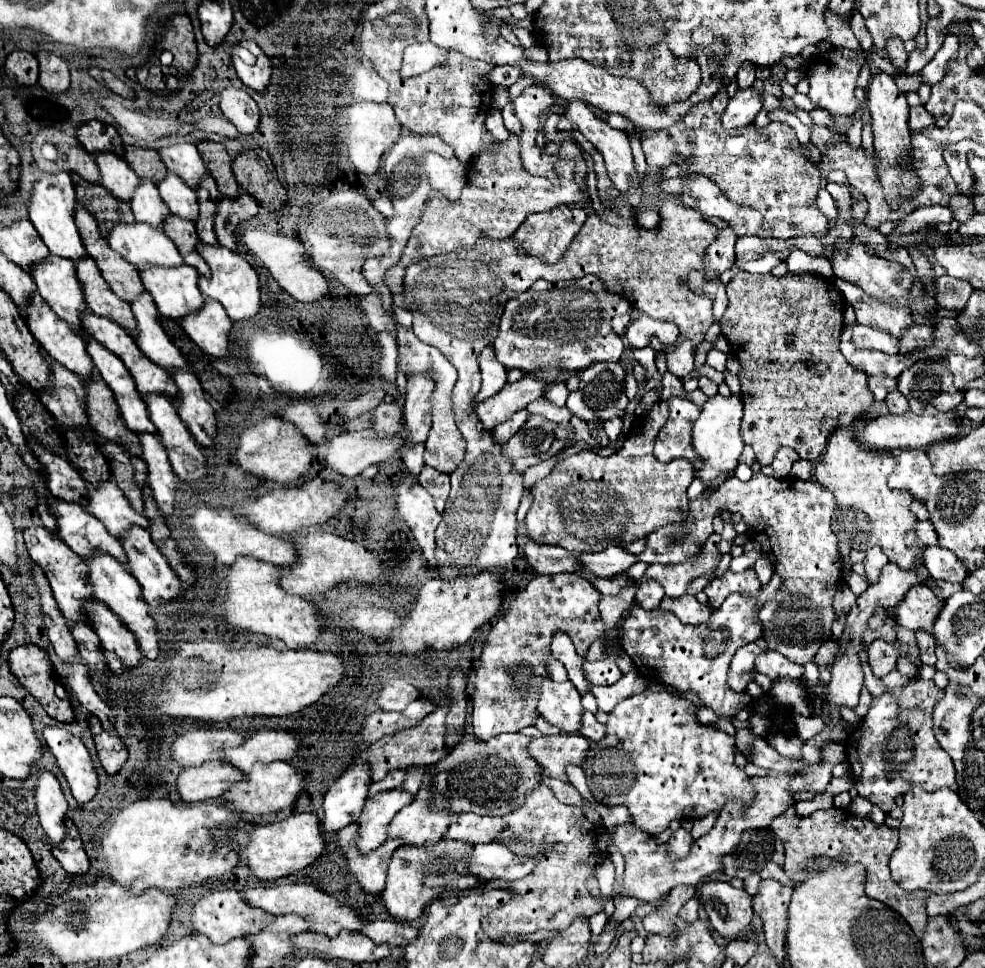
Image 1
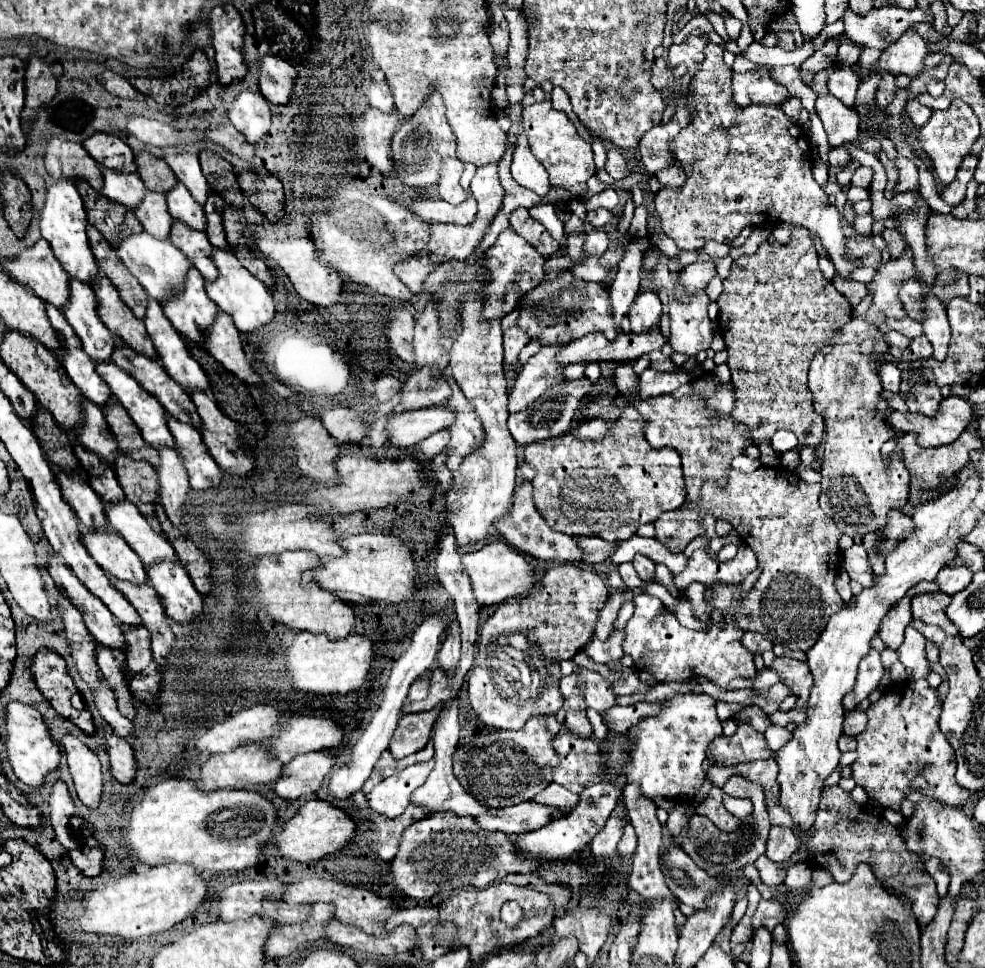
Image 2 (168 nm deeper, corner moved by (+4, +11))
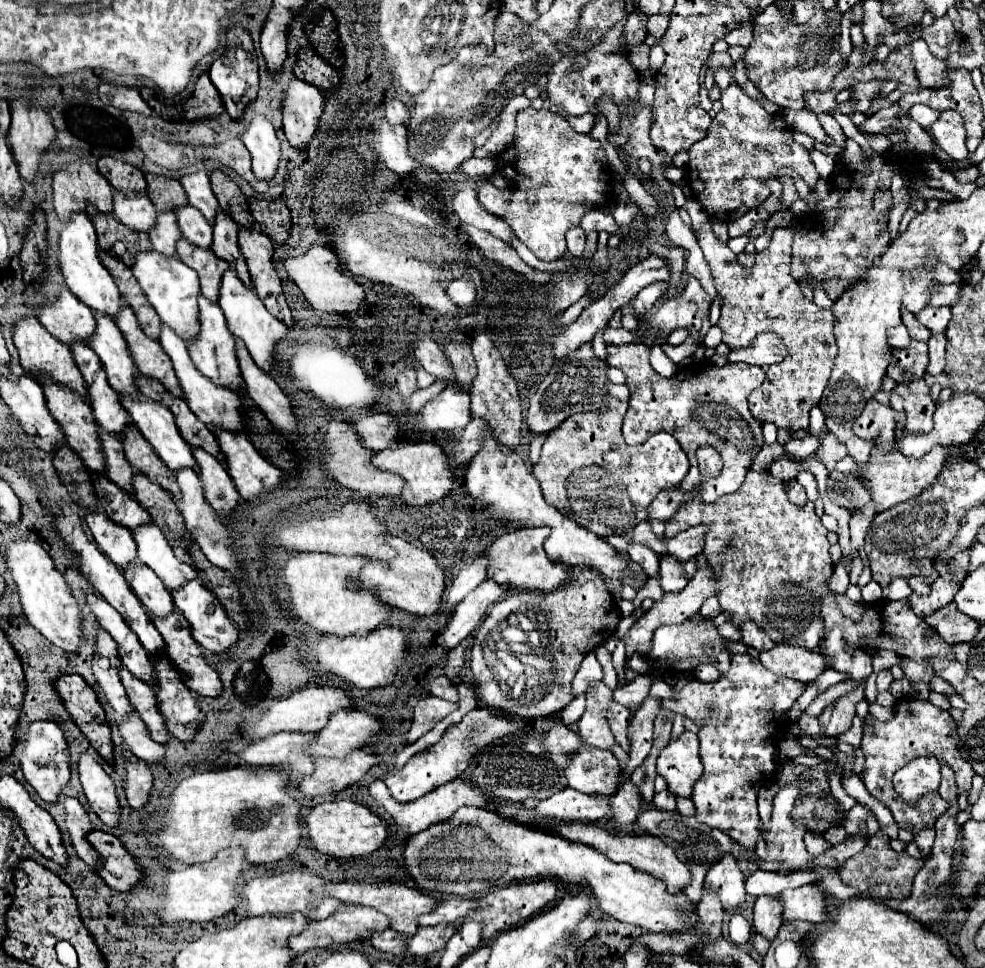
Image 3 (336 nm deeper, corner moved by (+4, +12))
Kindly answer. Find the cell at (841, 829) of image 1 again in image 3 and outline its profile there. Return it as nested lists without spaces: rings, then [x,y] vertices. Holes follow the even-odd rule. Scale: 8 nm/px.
[[[878,831],[876,835],[868,837],[868,845],[860,853],[850,857],[840,867],[838,873],[840,873],[842,883],[858,887],[860,891],[868,891],[868,893],[872,891],[872,895],[878,897],[878,899],[900,899],[900,901],[904,901],[904,899],[910,897],[914,875],[920,871],[922,865],[924,865],[922,859],[914,859],[906,851],[896,853],[890,847],[890,837],[886,833],[882,833],[882,831]]]

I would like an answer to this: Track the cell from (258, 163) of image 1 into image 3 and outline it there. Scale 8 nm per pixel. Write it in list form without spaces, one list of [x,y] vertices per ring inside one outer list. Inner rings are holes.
[[[248,199],[248,207],[250,207],[254,221],[262,229],[262,233],[272,237],[274,243],[286,241],[292,221],[290,221],[290,211],[282,201],[278,201],[278,199],[274,199],[274,201]]]

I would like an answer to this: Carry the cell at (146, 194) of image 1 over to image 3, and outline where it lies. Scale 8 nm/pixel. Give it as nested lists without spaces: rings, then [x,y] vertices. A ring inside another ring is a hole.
[[[158,211],[156,215],[156,225],[148,231],[152,247],[160,253],[174,255],[176,253],[176,241],[182,237],[174,211]]]

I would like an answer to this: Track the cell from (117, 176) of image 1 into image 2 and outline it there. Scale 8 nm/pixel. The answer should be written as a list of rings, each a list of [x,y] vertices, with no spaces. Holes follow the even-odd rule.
[[[104,168],[102,174],[104,174],[102,194],[108,200],[118,202],[134,212],[136,206],[140,206],[140,198],[144,198],[146,194],[146,186],[140,180],[140,176],[138,174],[118,174],[108,168]]]

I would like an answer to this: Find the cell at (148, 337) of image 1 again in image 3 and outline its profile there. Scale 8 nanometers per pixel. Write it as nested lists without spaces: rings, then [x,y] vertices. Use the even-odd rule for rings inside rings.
[[[162,323],[162,331],[160,331],[160,345],[162,349],[166,351],[166,355],[172,359],[174,363],[174,371],[176,371],[176,377],[180,381],[180,387],[182,387],[182,393],[184,393],[184,399],[188,403],[188,407],[192,409],[192,413],[202,421],[206,423],[208,427],[212,425],[222,425],[222,427],[228,427],[230,431],[242,431],[244,429],[244,423],[242,423],[242,415],[240,415],[240,401],[238,401],[238,395],[226,387],[220,387],[216,385],[212,379],[204,377],[194,365],[192,365],[192,359],[188,357],[188,349],[184,345],[184,341],[180,341],[180,337],[176,333],[172,333],[172,329],[168,325]]]

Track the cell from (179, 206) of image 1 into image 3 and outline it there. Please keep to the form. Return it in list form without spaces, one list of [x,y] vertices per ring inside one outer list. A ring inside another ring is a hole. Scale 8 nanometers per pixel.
[[[182,205],[176,209],[176,219],[182,231],[182,237],[188,241],[200,245],[200,247],[210,247],[212,243],[212,225],[204,219],[204,215],[192,207],[192,205]]]

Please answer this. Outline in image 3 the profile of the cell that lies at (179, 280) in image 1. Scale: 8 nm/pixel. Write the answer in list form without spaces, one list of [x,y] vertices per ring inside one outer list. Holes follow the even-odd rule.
[[[198,295],[198,307],[200,307],[200,315],[198,315],[200,331],[194,339],[188,341],[188,353],[190,353],[196,369],[200,373],[204,373],[206,377],[210,377],[212,381],[216,381],[216,385],[222,385],[228,389],[244,389],[244,381],[240,377],[238,361],[234,355],[234,337],[228,331],[220,305],[208,301],[204,295]]]

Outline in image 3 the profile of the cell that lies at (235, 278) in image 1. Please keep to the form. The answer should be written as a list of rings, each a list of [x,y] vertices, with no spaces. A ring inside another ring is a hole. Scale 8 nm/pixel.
[[[232,267],[222,277],[218,303],[220,303],[222,311],[224,311],[224,317],[226,317],[230,333],[236,335],[238,339],[242,339],[244,345],[246,345],[246,349],[250,351],[254,363],[258,367],[262,367],[264,371],[268,371],[272,367],[274,345],[286,335],[286,325],[280,319],[276,319],[274,315],[268,313],[268,309],[264,307],[264,303],[260,301],[260,297],[250,287],[246,287],[240,281],[240,277],[236,275],[236,269],[232,269]]]

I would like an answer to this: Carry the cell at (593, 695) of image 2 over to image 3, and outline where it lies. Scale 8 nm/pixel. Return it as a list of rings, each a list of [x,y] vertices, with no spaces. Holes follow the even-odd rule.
[[[612,699],[610,703],[610,709],[608,709],[608,725],[610,725],[610,731],[614,733],[614,739],[616,743],[622,745],[624,751],[628,751],[628,739],[626,739],[626,731],[628,731],[628,721],[632,719],[632,713],[620,705],[618,701]]]

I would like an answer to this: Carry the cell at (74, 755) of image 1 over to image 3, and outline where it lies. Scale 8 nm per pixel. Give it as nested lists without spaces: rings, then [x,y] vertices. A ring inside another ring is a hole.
[[[82,753],[78,759],[78,773],[80,773],[80,783],[84,789],[84,795],[94,809],[94,813],[106,823],[106,825],[116,825],[120,819],[120,807],[116,799],[116,789],[108,773],[96,763],[94,757],[88,753]]]

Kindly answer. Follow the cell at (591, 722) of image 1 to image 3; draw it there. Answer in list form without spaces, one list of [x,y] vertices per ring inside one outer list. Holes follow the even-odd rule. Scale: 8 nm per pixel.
[[[732,653],[730,659],[730,671],[722,673],[716,683],[692,679],[674,699],[664,699],[662,707],[672,713],[682,713],[702,725],[698,737],[704,773],[692,793],[696,819],[728,833],[734,841],[752,849],[756,847],[760,825],[756,795],[778,769],[774,761],[778,741],[786,733],[786,723],[790,723],[786,711],[802,695],[806,685],[772,673],[760,659],[750,655]],[[708,707],[716,707],[718,711],[710,713]]]

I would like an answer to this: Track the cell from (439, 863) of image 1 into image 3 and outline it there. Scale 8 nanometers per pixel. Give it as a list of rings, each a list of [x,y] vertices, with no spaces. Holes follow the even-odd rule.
[[[462,807],[450,819],[412,835],[404,849],[404,863],[422,891],[440,895],[484,895],[516,879],[550,877],[564,883],[584,883],[604,915],[648,931],[684,931],[686,923],[676,915],[676,909],[694,911],[684,893],[670,897],[660,881],[626,863],[614,863],[584,843],[572,843],[476,807]]]

